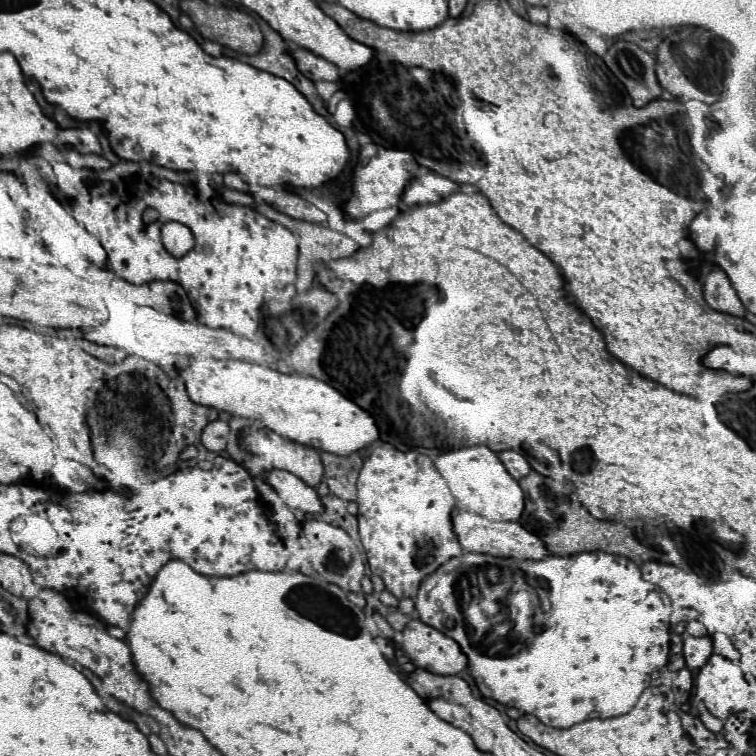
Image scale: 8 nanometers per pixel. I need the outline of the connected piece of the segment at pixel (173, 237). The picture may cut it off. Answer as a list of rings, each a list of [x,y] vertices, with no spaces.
[[[165,222],[161,226],[163,244],[177,244],[177,246],[193,246],[195,238],[191,230],[179,222]]]

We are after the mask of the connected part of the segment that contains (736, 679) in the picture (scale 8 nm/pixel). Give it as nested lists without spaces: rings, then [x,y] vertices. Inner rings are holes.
[[[713,654],[709,662],[699,668],[694,679],[694,698],[705,702],[707,710],[725,720],[727,716],[751,710],[751,690],[737,662]]]

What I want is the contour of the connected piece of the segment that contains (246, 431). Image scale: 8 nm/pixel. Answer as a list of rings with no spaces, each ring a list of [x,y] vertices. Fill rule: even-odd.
[[[233,418],[229,422],[229,426],[231,426],[229,456],[235,462],[239,462],[241,466],[245,466],[253,476],[259,476],[271,468],[279,468],[279,470],[289,470],[289,472],[297,474],[297,478],[301,478],[303,482],[309,482],[309,486],[313,486],[313,488],[317,488],[323,482],[325,470],[323,470],[323,462],[321,462],[321,450],[313,450],[313,446],[301,446],[299,442],[293,442],[289,438],[281,438],[273,430],[267,430],[267,450],[263,448],[263,454],[255,454],[255,452],[251,452],[245,438],[249,438],[253,428],[259,428],[259,426],[251,424],[251,420],[245,420],[245,418]]]

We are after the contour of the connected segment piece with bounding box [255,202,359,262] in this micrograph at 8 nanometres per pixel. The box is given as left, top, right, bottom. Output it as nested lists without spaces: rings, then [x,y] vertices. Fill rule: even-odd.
[[[257,202],[255,210],[259,214],[265,214],[267,218],[271,218],[273,222],[279,222],[287,230],[291,230],[297,236],[299,254],[313,260],[313,262],[319,262],[319,260],[327,262],[327,260],[345,258],[345,256],[351,256],[359,250],[357,242],[353,242],[349,236],[345,236],[341,232],[331,230],[329,226],[289,218],[287,214],[281,214],[279,210],[275,210],[273,206],[269,206],[265,202]]]

